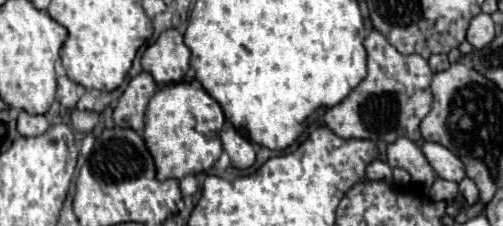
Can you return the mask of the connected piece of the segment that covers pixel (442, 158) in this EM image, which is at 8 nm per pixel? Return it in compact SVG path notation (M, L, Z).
M426 142L422 146L422 152L426 156L426 160L430 162L430 166L434 168L434 172L444 178L444 180L452 180L452 182L460 182L466 172L464 172L464 164L458 160L458 156L454 156L448 148L444 148L442 144L436 142Z

